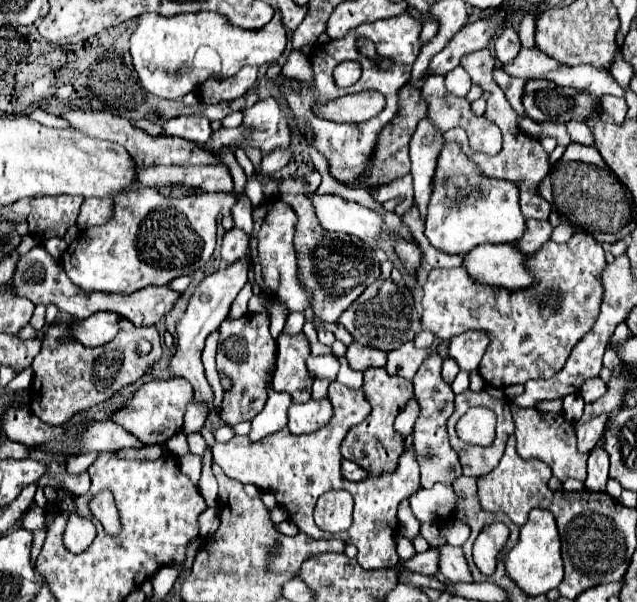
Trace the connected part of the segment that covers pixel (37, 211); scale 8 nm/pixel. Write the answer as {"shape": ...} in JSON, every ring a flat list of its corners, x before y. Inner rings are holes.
{"shape":[[45,195,31,201,31,215,27,217,29,233,39,239,63,237,77,221,83,197,73,195]]}

